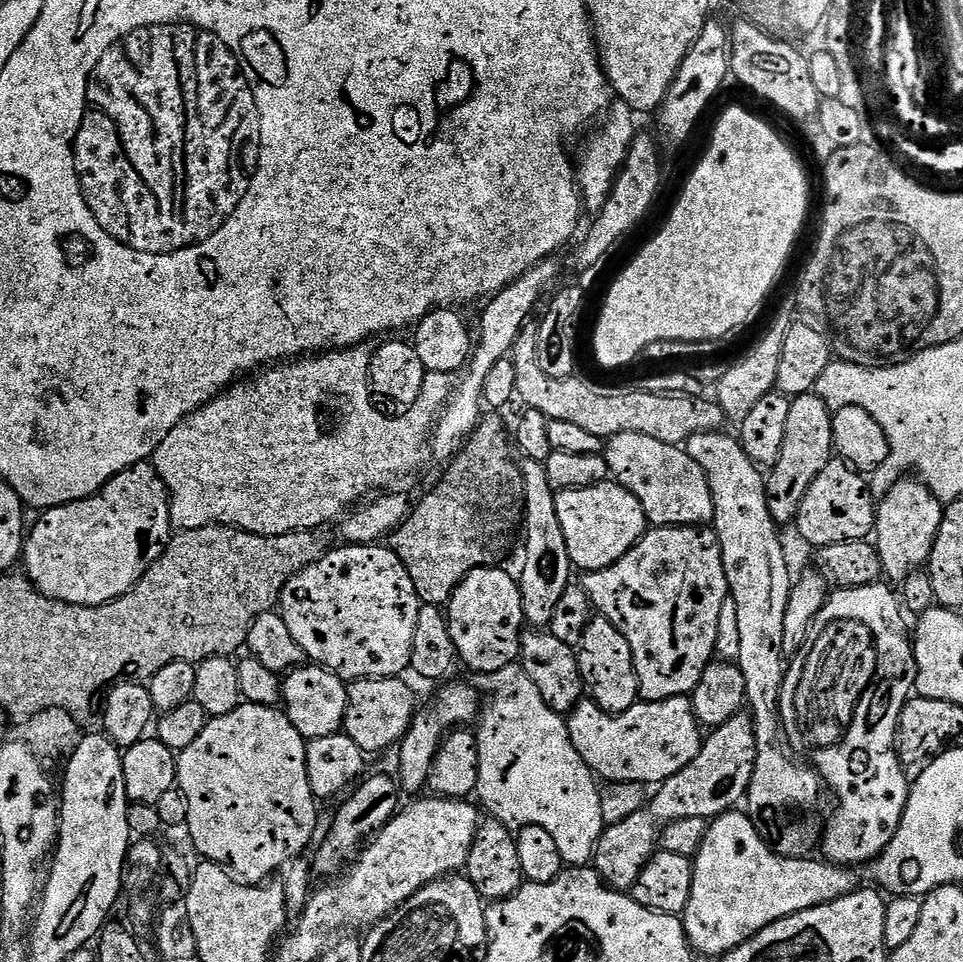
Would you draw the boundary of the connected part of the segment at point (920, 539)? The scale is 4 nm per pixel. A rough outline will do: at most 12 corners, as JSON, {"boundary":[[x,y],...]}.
{"boundary":[[919,478],[876,505],[874,543],[893,585],[929,563],[945,505]]}

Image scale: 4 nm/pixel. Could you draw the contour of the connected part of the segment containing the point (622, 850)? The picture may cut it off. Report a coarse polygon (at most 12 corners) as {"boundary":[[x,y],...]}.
{"boundary":[[742,710],[655,789],[646,814],[609,824],[594,867],[627,893],[658,828],[708,820],[748,795],[754,722]]}

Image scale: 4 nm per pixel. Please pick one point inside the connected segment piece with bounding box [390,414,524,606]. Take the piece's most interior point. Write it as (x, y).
(464, 523)

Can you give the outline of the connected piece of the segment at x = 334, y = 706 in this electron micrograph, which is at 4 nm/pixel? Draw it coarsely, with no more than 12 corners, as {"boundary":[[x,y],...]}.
{"boundary":[[308,662],[283,677],[282,711],[305,741],[343,729],[348,684]]}

